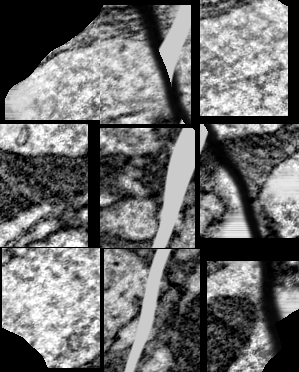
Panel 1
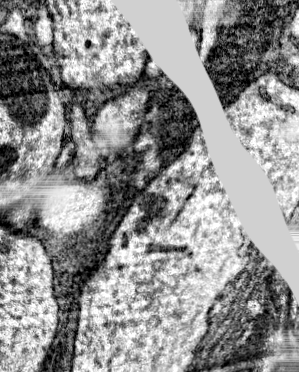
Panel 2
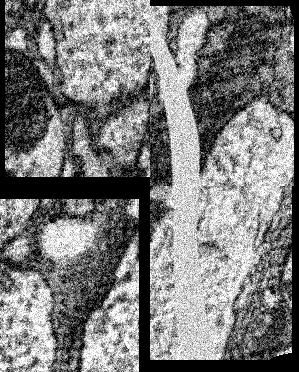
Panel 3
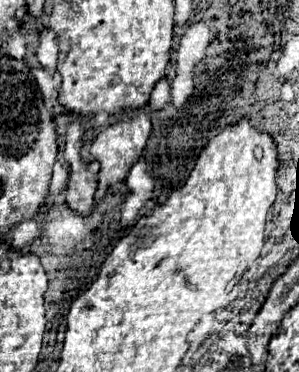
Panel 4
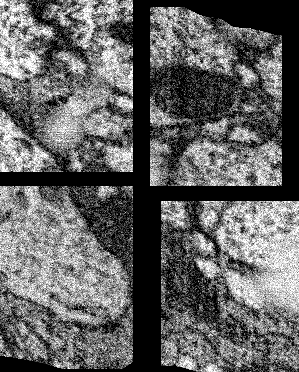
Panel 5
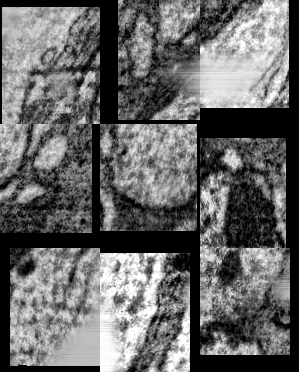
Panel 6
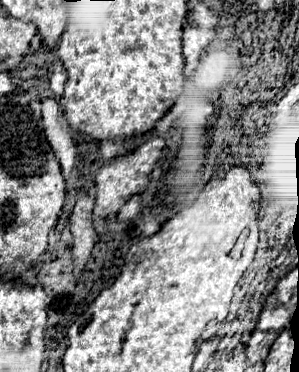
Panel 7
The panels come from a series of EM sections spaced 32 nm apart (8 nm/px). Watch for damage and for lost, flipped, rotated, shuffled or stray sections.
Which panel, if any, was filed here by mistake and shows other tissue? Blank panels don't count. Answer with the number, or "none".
none

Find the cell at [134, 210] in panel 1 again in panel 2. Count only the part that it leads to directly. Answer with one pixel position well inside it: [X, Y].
[118, 121]

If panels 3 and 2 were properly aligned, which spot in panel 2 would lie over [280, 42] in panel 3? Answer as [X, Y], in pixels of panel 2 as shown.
[283, 28]

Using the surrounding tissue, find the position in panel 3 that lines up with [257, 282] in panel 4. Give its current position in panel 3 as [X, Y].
[279, 236]

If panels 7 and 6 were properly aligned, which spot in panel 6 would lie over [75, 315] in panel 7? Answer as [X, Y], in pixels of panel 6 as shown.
[14, 257]

